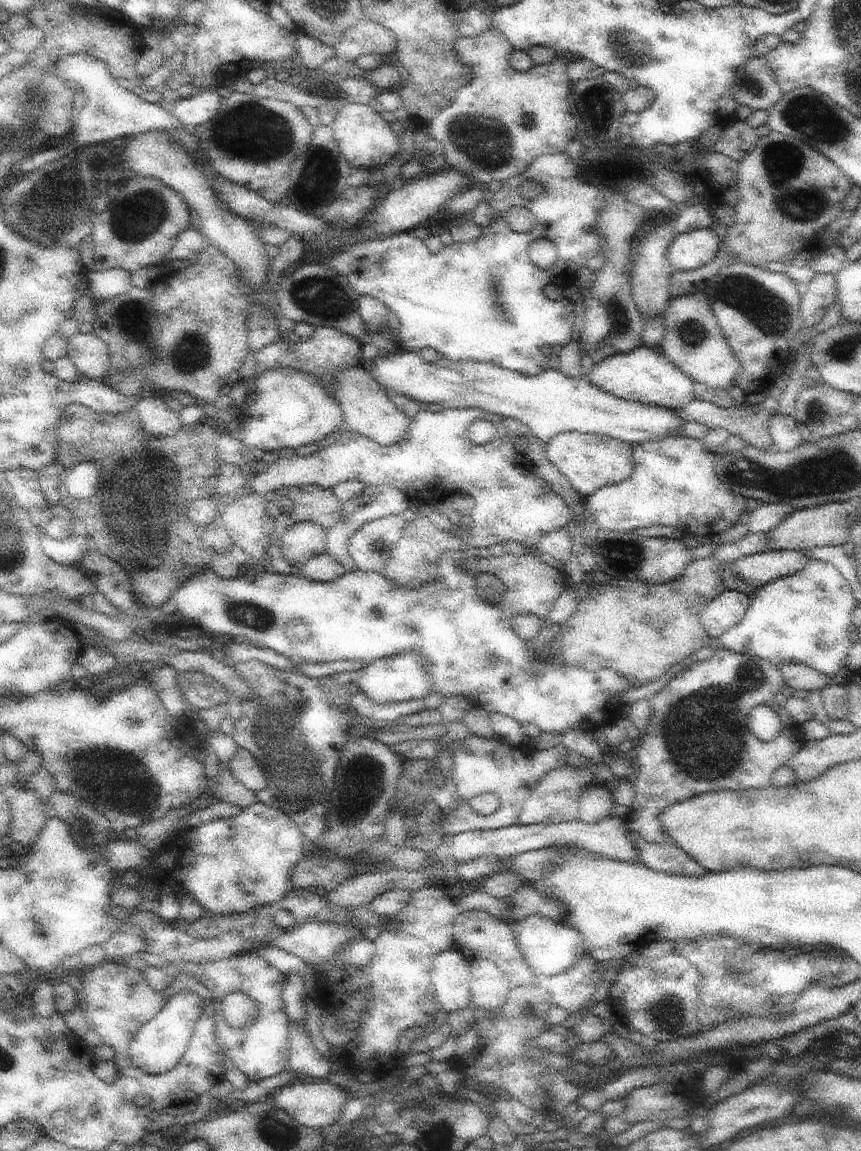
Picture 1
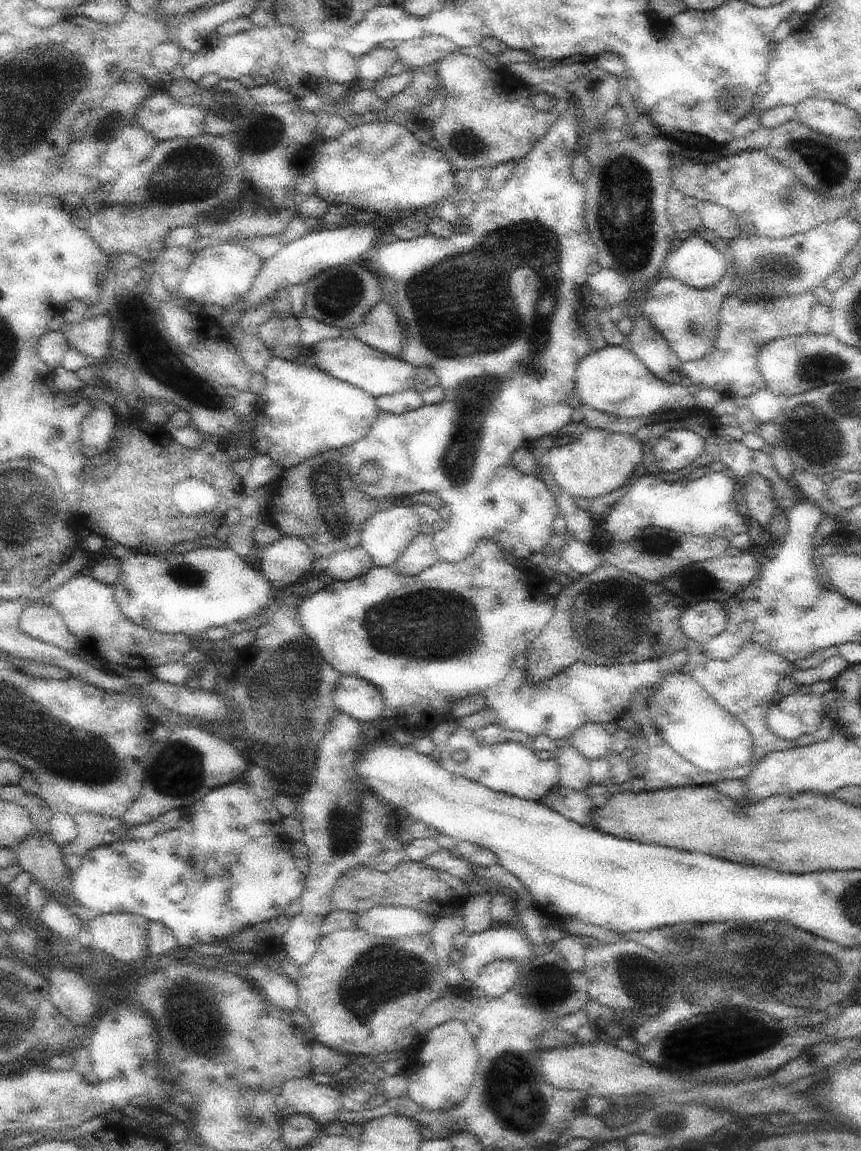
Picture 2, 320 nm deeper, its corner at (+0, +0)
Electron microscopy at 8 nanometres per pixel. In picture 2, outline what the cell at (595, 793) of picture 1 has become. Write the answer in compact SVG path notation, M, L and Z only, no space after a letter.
M574 745L559 748L559 784L577 791L583 791L593 783L589 771L589 759L582 755Z

